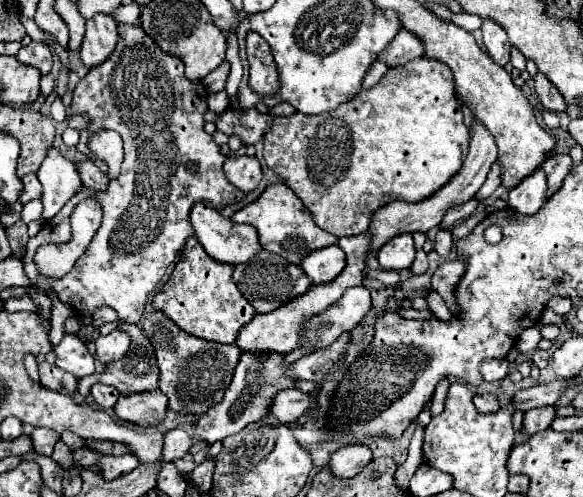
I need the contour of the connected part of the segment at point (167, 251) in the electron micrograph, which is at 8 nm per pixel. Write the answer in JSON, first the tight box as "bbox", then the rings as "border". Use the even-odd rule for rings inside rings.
{"bbox":[24,24,244,324],"border":[[[118,24],[120,40],[114,48],[114,52],[106,58],[104,64],[90,68],[90,72],[78,82],[74,94],[72,94],[72,112],[88,112],[92,118],[92,124],[82,130],[78,150],[86,154],[102,172],[108,172],[108,166],[88,148],[88,138],[102,128],[116,130],[124,140],[124,162],[122,172],[118,180],[110,180],[108,190],[102,194],[94,194],[88,188],[82,188],[54,218],[46,220],[42,224],[42,230],[32,236],[26,244],[24,254],[24,266],[26,276],[30,278],[30,286],[36,286],[38,292],[46,294],[48,290],[56,292],[60,302],[72,306],[78,316],[92,314],[98,306],[110,306],[118,312],[118,318],[128,324],[138,324],[144,314],[144,304],[148,300],[148,294],[156,288],[160,278],[166,274],[166,268],[176,260],[180,250],[184,248],[186,240],[194,236],[194,228],[190,224],[190,210],[196,202],[208,200],[216,210],[240,202],[244,198],[244,192],[238,192],[238,188],[230,188],[230,182],[226,180],[222,172],[222,164],[226,156],[220,154],[218,144],[212,140],[210,134],[204,132],[204,112],[208,110],[208,92],[202,82],[192,82],[184,76],[184,64],[178,56],[166,54],[160,50],[160,46],[138,26],[130,24]],[[188,162],[198,162],[198,170],[190,172],[186,170]],[[86,198],[94,198],[104,212],[102,226],[98,228],[98,234],[92,238],[86,252],[76,260],[74,268],[60,280],[50,280],[40,276],[34,254],[38,246],[50,244],[50,242],[68,242],[72,238],[70,230],[70,214]]]}

